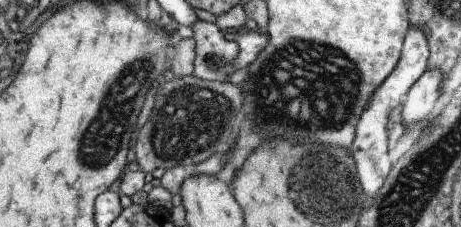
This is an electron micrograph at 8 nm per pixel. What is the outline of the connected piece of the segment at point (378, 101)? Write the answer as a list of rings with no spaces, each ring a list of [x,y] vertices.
[[[409,26],[402,41],[399,59],[389,75],[376,87],[368,99],[366,108],[362,111],[354,127],[354,138],[349,145],[350,154],[356,167],[356,178],[364,191],[365,203],[372,200],[373,195],[382,184],[383,178],[390,168],[387,158],[387,124],[389,111],[403,103],[405,93],[417,81],[417,78],[426,69],[428,47],[424,35],[418,28]]]

